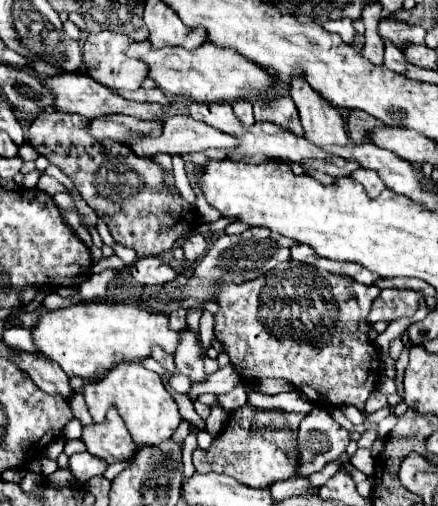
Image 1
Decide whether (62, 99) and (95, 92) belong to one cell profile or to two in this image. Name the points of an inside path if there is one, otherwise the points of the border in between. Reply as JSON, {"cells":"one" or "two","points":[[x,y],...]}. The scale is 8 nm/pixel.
{"cells":"one","points":[[76,90]]}

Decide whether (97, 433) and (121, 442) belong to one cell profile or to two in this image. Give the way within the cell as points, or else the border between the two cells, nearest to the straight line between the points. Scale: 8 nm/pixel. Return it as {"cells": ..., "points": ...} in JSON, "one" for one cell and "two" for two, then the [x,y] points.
{"cells":"one","points":[[110,431]]}

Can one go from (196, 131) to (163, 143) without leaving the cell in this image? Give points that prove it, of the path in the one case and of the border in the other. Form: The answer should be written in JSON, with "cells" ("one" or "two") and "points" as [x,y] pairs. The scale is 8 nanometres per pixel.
{"cells":"one","points":[[183,132]]}

